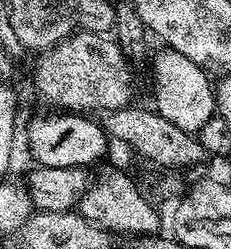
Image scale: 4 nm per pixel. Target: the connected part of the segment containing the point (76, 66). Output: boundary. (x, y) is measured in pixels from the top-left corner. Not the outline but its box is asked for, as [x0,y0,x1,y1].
[33,30,134,113]

